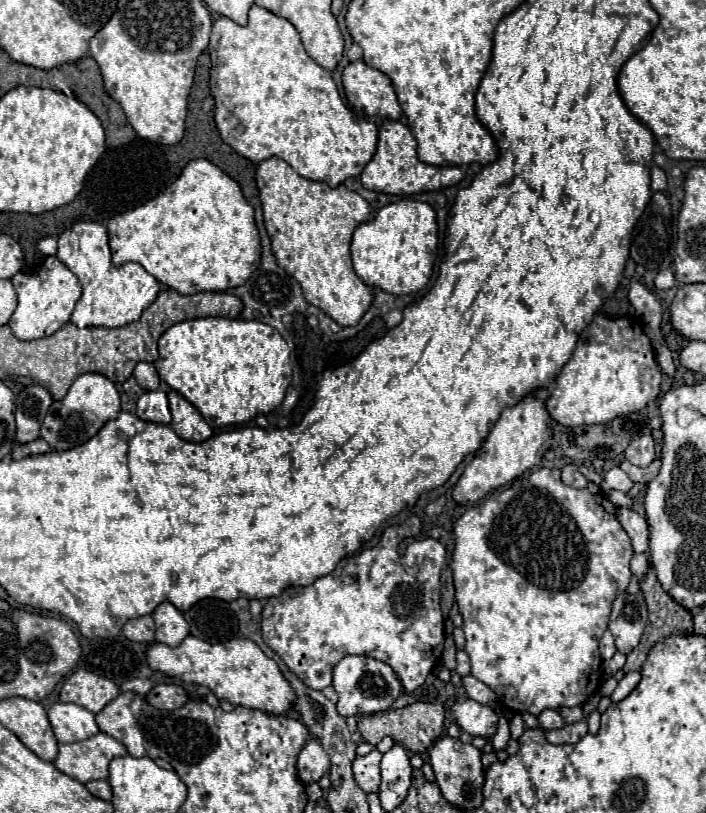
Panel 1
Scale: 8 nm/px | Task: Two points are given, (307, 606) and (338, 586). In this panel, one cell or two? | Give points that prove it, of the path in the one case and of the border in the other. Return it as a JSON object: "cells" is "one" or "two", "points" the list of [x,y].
{"cells":"one","points":[[316,615],[338,593]]}

